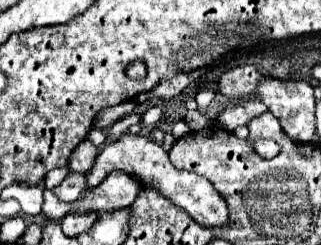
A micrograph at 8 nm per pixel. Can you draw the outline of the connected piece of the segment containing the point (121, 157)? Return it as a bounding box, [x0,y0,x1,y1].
[86,135,228,227]

